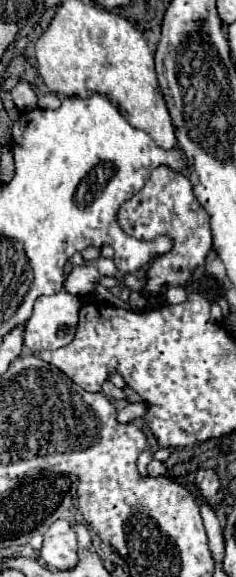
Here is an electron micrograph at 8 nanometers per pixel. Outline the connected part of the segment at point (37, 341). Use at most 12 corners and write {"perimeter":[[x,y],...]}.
{"perimeter":[[41,296],[25,324],[37,354],[71,344],[81,302]]}

